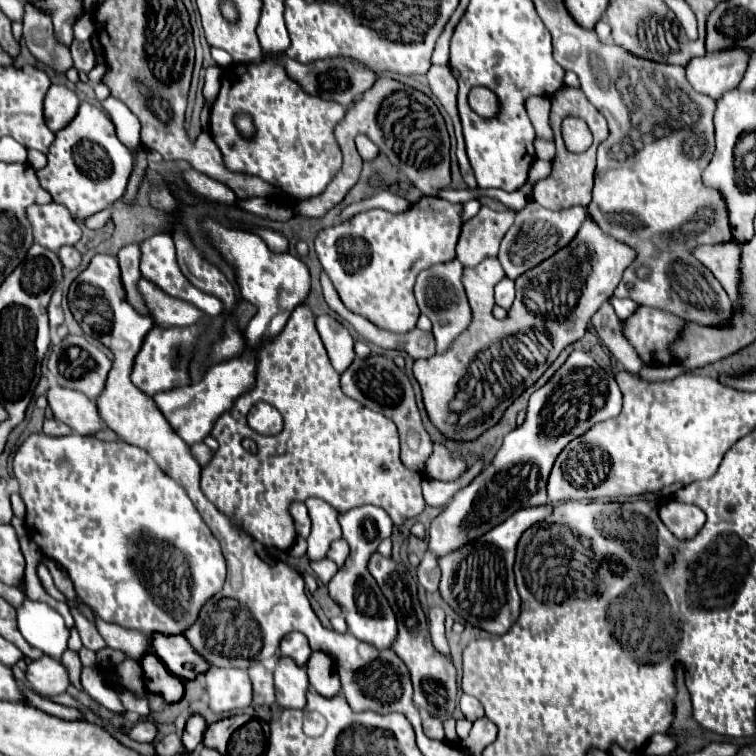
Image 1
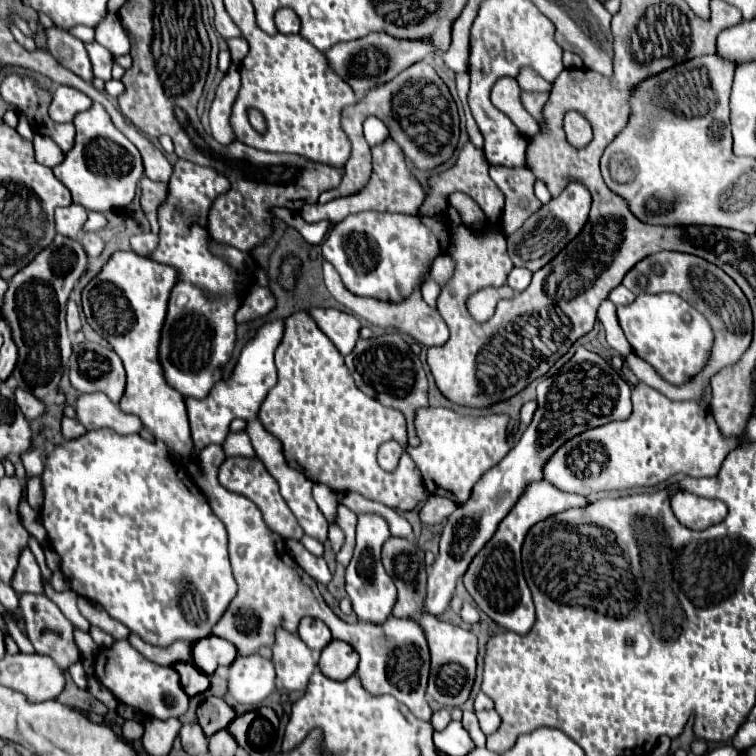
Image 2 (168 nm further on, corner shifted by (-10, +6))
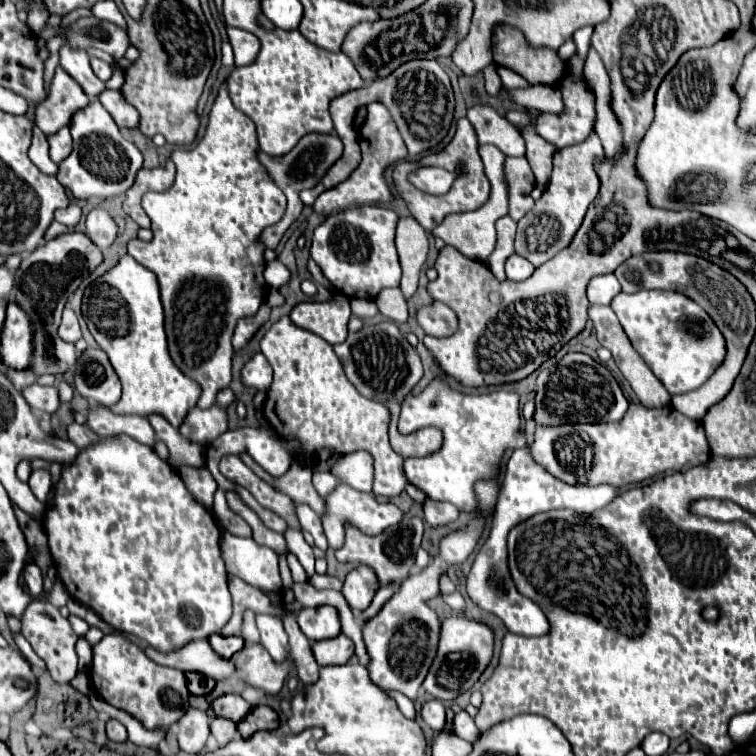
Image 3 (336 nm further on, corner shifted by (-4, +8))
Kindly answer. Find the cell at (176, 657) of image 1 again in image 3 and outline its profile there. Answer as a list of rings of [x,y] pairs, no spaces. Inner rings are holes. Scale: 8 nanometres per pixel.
[[[213,634],[213,636],[209,636],[209,644],[221,658],[229,660],[235,652],[239,652],[243,648],[243,638],[239,638],[239,636],[223,638],[221,634]]]

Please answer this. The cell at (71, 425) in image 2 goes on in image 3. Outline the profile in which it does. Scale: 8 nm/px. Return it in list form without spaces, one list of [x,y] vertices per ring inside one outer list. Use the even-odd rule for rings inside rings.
[[[69,424],[67,426],[67,434],[69,434],[69,440],[77,446],[77,448],[85,448],[93,442],[97,442],[97,434],[91,432],[87,426],[81,426],[81,424]]]

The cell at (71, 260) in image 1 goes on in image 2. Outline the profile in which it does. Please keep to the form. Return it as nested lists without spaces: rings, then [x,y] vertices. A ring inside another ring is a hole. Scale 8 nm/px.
[[[85,234],[85,236],[81,236],[81,244],[83,244],[83,248],[87,250],[87,256],[89,258],[97,258],[101,252],[103,252],[103,240],[101,240],[101,236],[99,234]]]

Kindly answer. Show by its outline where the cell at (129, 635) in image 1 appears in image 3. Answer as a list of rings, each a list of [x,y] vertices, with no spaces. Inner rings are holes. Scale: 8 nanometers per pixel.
[[[193,640],[193,642],[189,642],[183,648],[173,650],[173,652],[157,652],[151,646],[147,646],[145,654],[155,664],[177,668],[177,670],[183,670],[183,672],[201,672],[201,674],[215,678],[215,680],[227,678],[235,672],[233,662],[219,658],[211,650],[207,640]]]

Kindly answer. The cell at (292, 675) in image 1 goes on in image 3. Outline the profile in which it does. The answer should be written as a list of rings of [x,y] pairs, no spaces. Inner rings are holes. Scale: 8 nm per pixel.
[[[269,614],[257,616],[257,628],[261,632],[261,644],[271,654],[271,658],[281,664],[289,658],[289,642],[287,632],[283,630],[283,622]]]

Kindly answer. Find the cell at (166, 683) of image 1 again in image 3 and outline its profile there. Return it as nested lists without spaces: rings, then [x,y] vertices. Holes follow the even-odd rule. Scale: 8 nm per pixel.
[[[187,672],[185,678],[187,678],[187,688],[189,688],[189,692],[191,692],[191,694],[197,694],[197,696],[199,696],[199,694],[209,694],[209,692],[213,690],[213,686],[215,686],[215,680],[205,678],[205,676],[197,674],[197,672]]]

